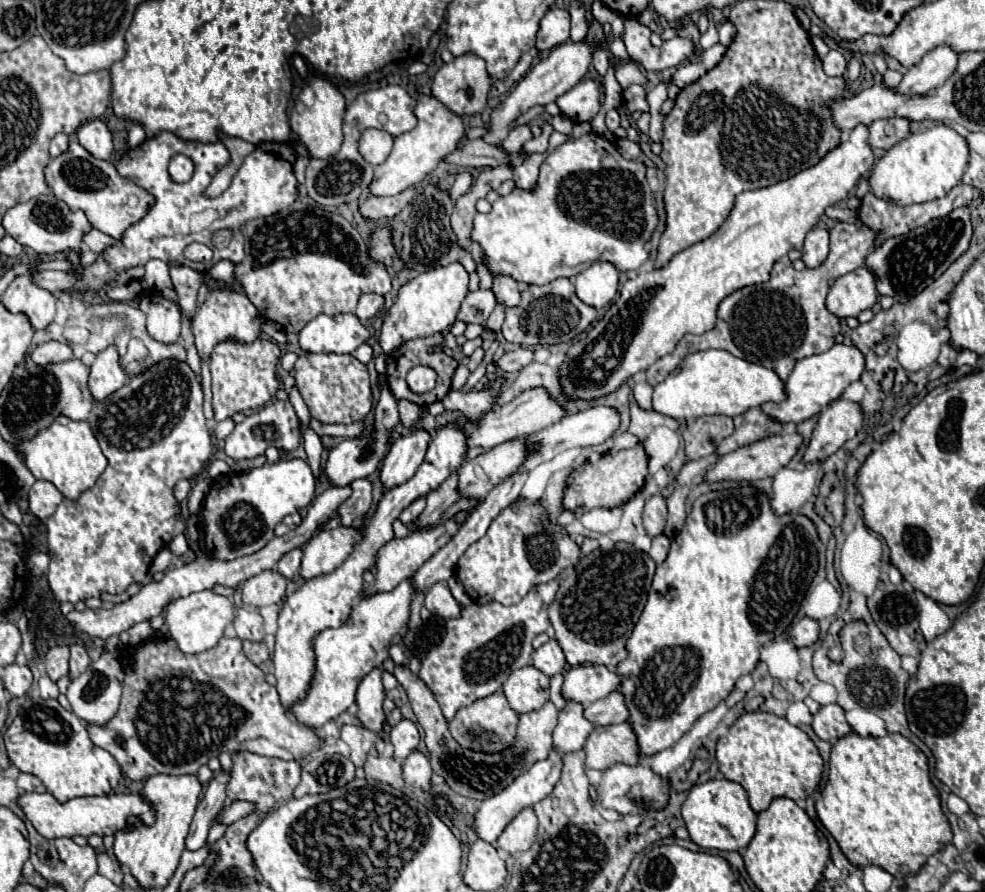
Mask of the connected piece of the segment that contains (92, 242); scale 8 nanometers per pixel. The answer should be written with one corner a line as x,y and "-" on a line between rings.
89,230
85,236
83,236
83,248
89,248
89,250
93,250
93,252
103,252
103,248
107,248
107,246
111,246
115,240
111,238
111,236
107,236
107,234
103,234
103,232
99,232
99,230

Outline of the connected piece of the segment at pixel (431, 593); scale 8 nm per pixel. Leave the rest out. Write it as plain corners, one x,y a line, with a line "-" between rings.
437,582
427,590
425,596
425,606
431,610
435,616
441,618
459,618
461,616
461,604
451,596
449,588
443,582

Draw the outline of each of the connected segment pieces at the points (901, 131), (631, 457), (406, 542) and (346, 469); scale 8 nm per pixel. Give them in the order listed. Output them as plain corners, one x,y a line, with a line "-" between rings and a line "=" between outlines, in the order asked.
889,118
889,120
875,120
869,126
869,144
873,148
893,148
899,140
911,134
911,122
907,118
=
641,444
627,448
617,454
601,456
597,462
587,462
581,472
573,476
563,494
563,508
571,512
587,512
593,508
615,508
621,502
627,502
643,486
647,476
647,454
=
457,512
453,518
441,522
435,528
429,530
419,530
419,532
411,532
405,538
393,538
391,542
387,542
381,552
379,552
379,560
377,560
377,580
375,584
365,592
365,594
375,594
375,592
389,592
391,588
395,588
399,582
411,578
439,548
443,548
443,544
447,544
447,540
451,540
451,536
455,536
455,532
459,530
459,526
469,518
469,512
=
383,386
381,390
381,398
373,410
373,428
367,430
361,438
349,438
349,440
343,440
339,442
331,452
329,452
329,460
327,460
327,466
323,470
323,474
331,480
331,484
351,484
353,480
359,480
359,478
369,478
379,462
383,460
385,452
389,450
389,444
391,444
391,434
393,434
393,428
399,424
399,412
397,412
397,402
391,394
391,390
387,386

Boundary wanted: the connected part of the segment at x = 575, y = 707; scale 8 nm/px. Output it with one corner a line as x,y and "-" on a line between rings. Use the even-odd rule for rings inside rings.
567,700
567,706
559,712
559,722
553,732
553,748
559,752
575,752
583,748
583,742
593,730
593,722
583,716
583,704

